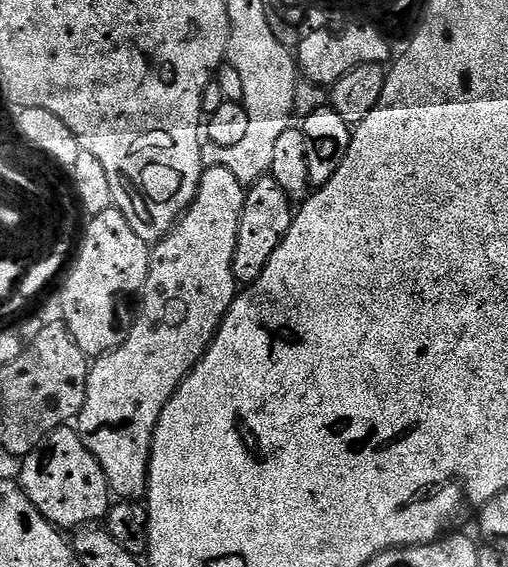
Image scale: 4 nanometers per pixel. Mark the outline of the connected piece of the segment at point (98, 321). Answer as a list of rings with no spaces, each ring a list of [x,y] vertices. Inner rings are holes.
[[[112,207],[86,222],[78,255],[59,297],[59,305],[63,308],[61,320],[73,335],[77,347],[94,359],[119,346],[121,329],[119,333],[115,326],[115,300],[122,293],[138,294],[142,290],[151,262],[151,249],[148,242],[142,241],[137,231],[129,227],[129,219]]]

